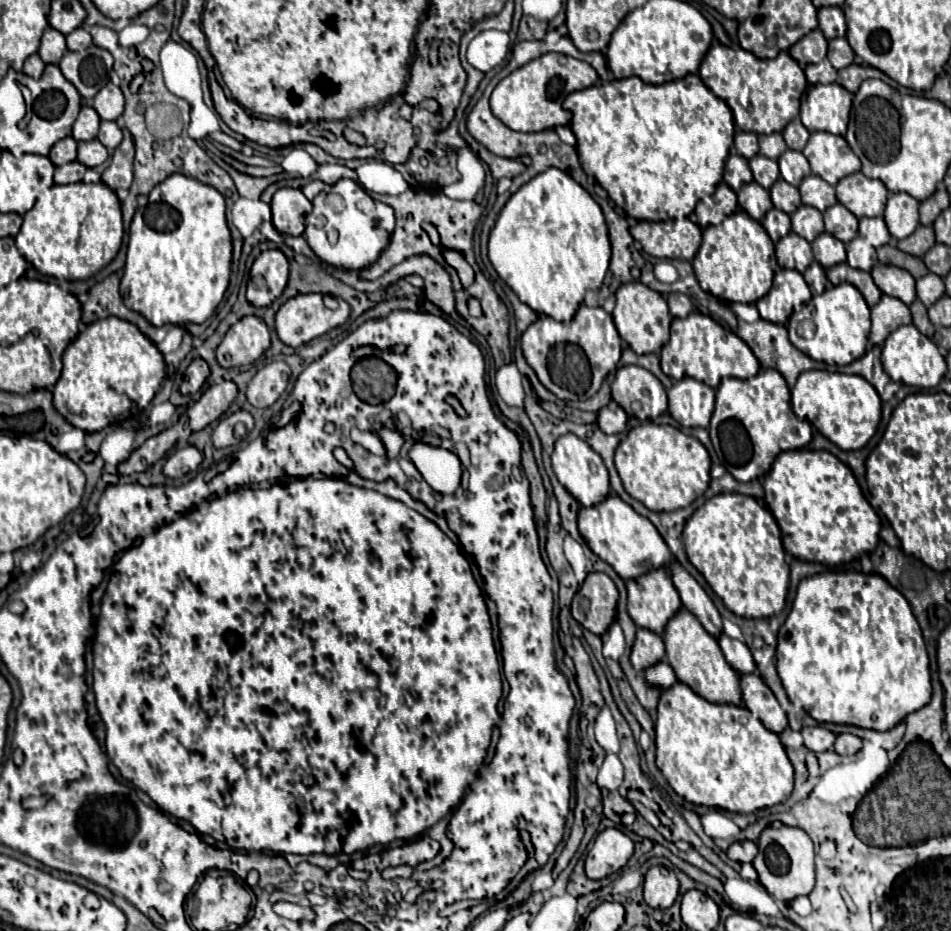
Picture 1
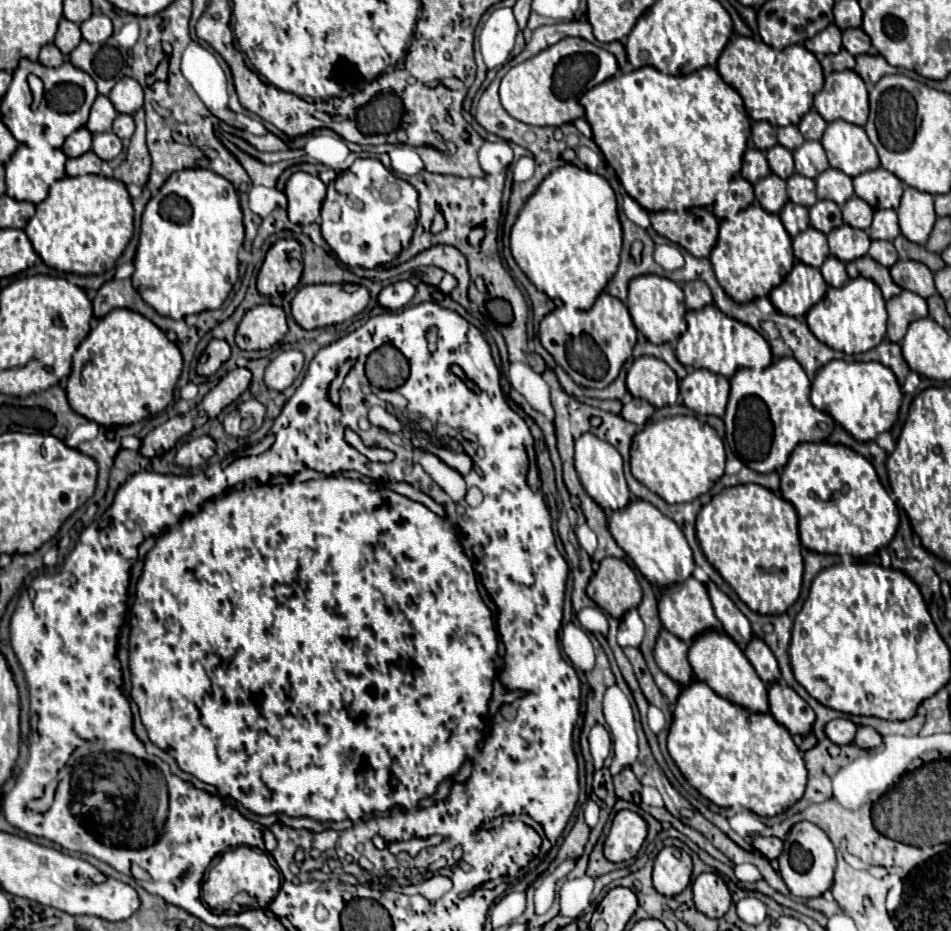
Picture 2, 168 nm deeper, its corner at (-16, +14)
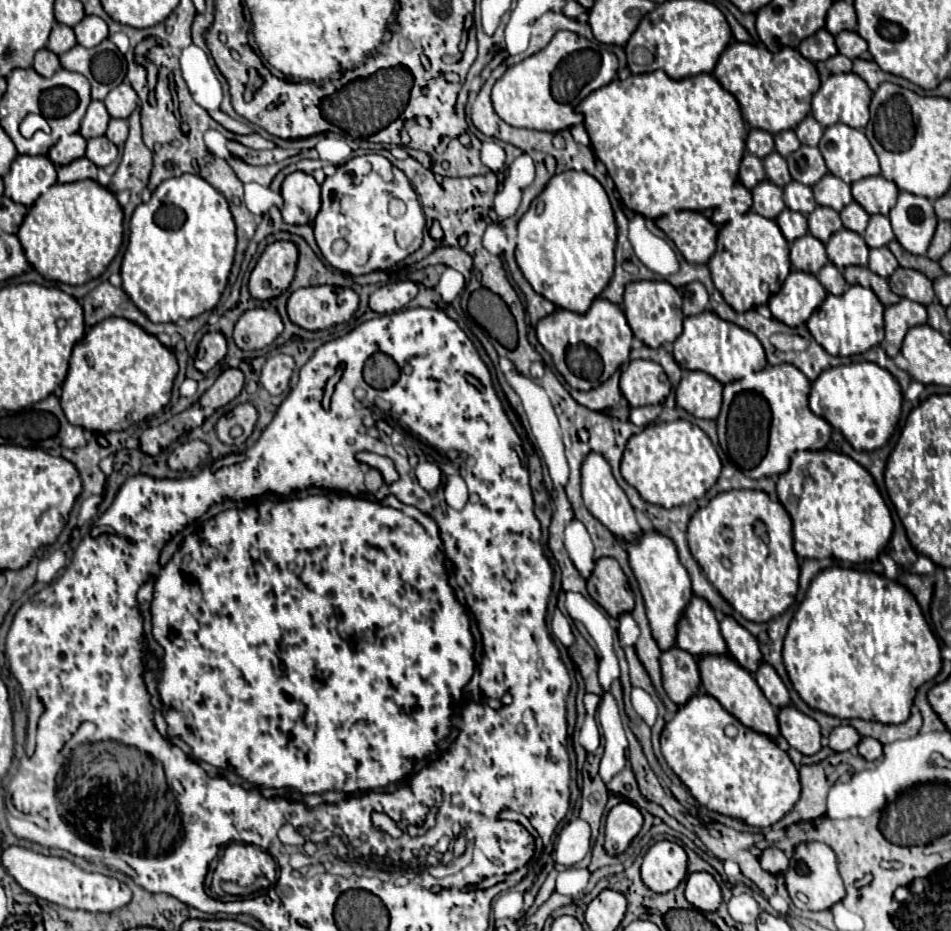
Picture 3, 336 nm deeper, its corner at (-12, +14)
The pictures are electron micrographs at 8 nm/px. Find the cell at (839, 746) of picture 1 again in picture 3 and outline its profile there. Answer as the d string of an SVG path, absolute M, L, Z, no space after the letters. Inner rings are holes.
M864 737L858 745L858 753L866 759L866 761L876 761L882 755L882 745L880 741L872 739L872 737Z

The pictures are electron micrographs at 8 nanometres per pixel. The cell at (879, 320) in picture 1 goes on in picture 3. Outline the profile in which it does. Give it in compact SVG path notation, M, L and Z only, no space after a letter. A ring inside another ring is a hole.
M900 299L896 305L886 307L884 323L886 337L882 341L882 349L886 351L888 357L896 357L900 353L908 329L926 323L926 307L910 299Z

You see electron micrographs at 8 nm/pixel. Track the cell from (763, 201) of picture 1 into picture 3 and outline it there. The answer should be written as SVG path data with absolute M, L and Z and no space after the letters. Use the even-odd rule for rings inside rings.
M764 179L756 189L752 189L754 205L752 211L766 217L766 219L776 219L784 211L784 199L782 199L782 189L778 185L772 185L772 181Z

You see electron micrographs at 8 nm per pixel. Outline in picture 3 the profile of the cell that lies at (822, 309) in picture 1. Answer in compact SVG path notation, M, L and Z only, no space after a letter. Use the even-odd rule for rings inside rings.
M852 285L844 295L828 295L826 301L816 309L812 319L808 319L806 327L810 335L832 355L848 357L856 353L864 353L870 347L878 345L884 339L884 313L885 306L876 301L872 289L864 289L860 285Z

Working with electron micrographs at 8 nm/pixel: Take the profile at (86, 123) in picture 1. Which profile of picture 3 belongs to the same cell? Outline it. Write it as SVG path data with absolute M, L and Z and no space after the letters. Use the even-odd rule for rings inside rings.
M92 101L88 111L86 111L86 115L84 115L84 121L82 121L82 127L80 127L80 135L84 139L102 137L106 133L108 121L110 121L110 115L108 115L104 103L102 101Z

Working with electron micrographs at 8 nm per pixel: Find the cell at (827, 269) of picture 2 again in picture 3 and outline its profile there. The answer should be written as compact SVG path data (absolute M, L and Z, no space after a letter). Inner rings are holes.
M832 263L824 265L824 269L818 273L818 281L820 281L820 283L824 285L824 289L826 289L828 293L832 293L832 295L840 295L840 293L844 293L846 287L848 287L848 283L844 281L842 273L840 273Z

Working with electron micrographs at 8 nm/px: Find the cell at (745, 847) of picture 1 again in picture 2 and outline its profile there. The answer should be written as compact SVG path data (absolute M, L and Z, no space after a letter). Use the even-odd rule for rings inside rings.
M756 837L752 841L754 849L758 849L766 859L776 859L782 853L782 841L778 837Z

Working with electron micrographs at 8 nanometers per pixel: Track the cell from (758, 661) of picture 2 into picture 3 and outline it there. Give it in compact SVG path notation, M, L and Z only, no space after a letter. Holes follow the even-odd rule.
M762 663L762 665L760 665L760 673L756 673L756 683L760 685L762 693L766 695L766 699L768 699L776 709L782 709L782 707L792 705L790 693L788 693L788 689L786 689L786 685L782 683L782 679L780 679L778 673L774 671L774 667L770 667L768 663Z

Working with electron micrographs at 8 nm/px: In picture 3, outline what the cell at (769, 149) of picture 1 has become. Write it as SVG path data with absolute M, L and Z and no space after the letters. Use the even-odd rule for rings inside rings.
M780 131L774 135L774 141L776 141L776 151L782 157L788 157L790 153L794 153L800 147L800 141L794 131Z

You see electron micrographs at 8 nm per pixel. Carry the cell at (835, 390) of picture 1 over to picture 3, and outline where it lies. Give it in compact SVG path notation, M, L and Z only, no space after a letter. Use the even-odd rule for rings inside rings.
M852 363L826 369L812 383L810 409L836 427L856 451L874 451L888 443L902 413L898 381L876 363Z

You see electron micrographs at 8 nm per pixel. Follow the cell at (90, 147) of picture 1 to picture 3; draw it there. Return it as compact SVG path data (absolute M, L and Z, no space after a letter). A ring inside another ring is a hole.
M94 137L88 139L88 147L86 147L86 157L98 165L98 167L106 167L110 165L118 155L118 147L112 145L112 141L108 141L106 137Z

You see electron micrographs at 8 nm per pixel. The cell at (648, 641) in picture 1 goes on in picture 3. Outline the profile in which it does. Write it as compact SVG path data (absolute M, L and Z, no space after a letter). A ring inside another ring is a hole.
M674 647L664 651L660 657L662 665L662 679L668 697L676 705L684 705L690 697L694 697L700 689L700 671L698 663L690 653Z

